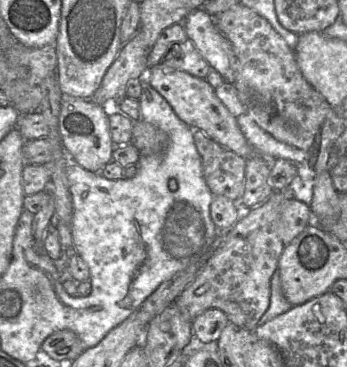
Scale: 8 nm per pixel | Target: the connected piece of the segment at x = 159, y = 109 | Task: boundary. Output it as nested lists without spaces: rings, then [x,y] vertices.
[[[140,77],[141,95],[138,99],[141,119],[151,123],[160,130],[164,131],[169,138],[169,145],[166,152],[162,155],[141,155],[137,163],[138,171],[131,178],[121,178],[110,180],[101,173],[91,172],[80,165],[70,162],[67,165],[66,174],[69,182],[69,188],[73,199],[73,218],[70,225],[73,243],[77,253],[84,259],[90,270],[91,293],[88,296],[81,297],[70,296],[63,288],[60,281],[55,281],[55,293],[57,298],[53,299],[52,309],[49,310],[47,318],[51,319],[56,329],[67,329],[73,331],[81,340],[85,349],[97,345],[113,328],[121,324],[132,313],[139,310],[143,302],[165,281],[172,278],[176,273],[186,269],[193,263],[206,263],[214,251],[214,242],[220,233],[220,229],[214,224],[210,215],[210,205],[214,198],[203,175],[203,166],[201,156],[194,142],[194,132],[191,127],[184,123],[174,112],[170,104],[158,93],[150,83]]]

